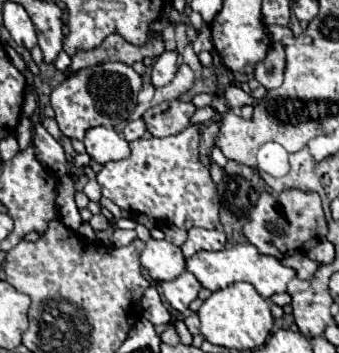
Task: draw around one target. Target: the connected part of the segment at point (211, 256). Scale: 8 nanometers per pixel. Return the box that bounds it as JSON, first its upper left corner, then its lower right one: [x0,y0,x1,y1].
[187,243,295,297]

